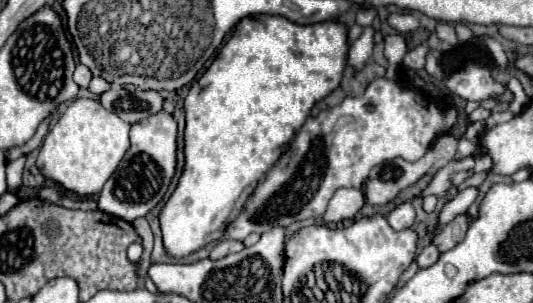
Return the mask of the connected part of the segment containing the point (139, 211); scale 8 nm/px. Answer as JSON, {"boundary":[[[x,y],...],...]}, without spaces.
{"boundary":[[[154,113],[144,121],[138,121],[130,127],[130,149],[120,161],[118,169],[104,183],[100,191],[98,209],[120,217],[124,221],[134,221],[144,217],[166,193],[170,179],[176,169],[176,119],[166,113]]]}

